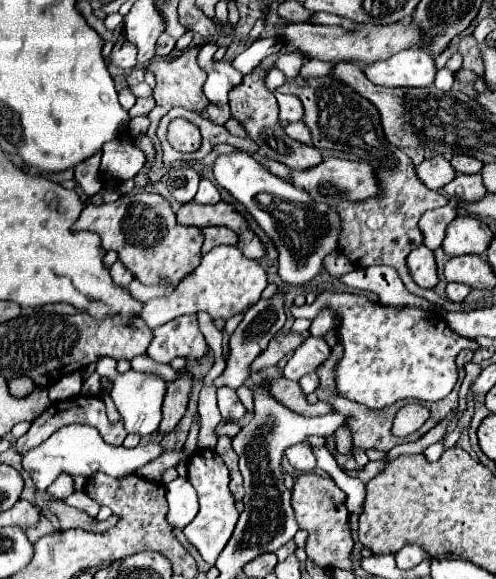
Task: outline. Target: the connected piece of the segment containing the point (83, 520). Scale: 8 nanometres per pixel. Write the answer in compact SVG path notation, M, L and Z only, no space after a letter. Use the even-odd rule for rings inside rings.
M49 499L45 501L45 509L51 511L59 523L61 523L61 529L73 529L73 527L79 527L79 529L85 529L85 531L93 531L93 533L101 533L101 531L107 531L107 527L113 527L117 525L117 517L111 515L109 519L105 521L97 521L95 517L91 515L85 515L85 511L77 511L75 507L69 507L65 501L61 499Z

